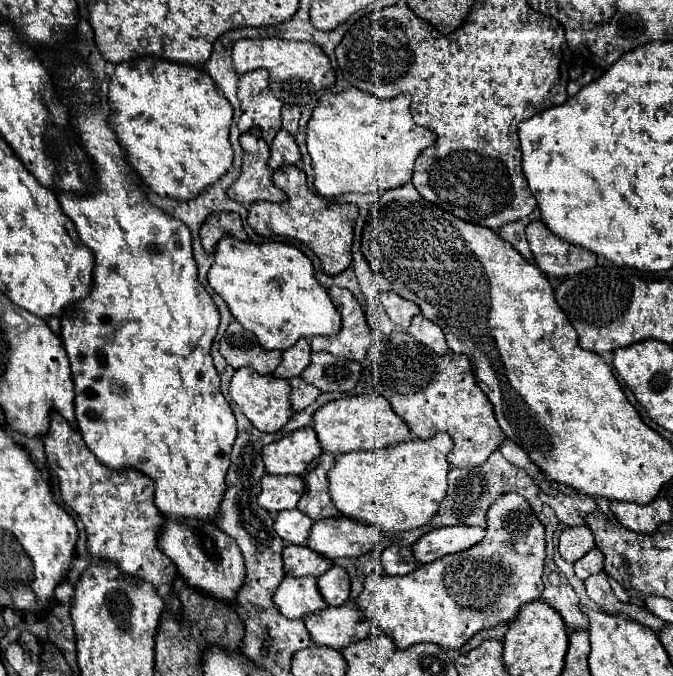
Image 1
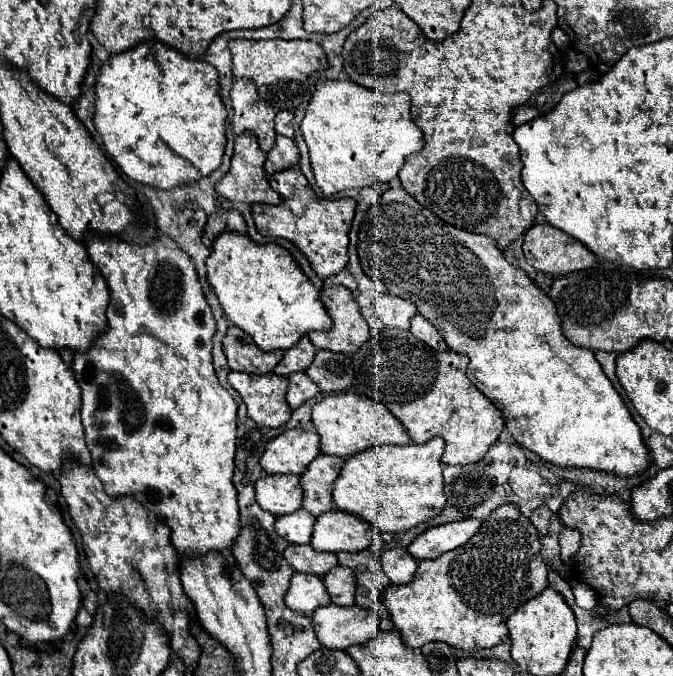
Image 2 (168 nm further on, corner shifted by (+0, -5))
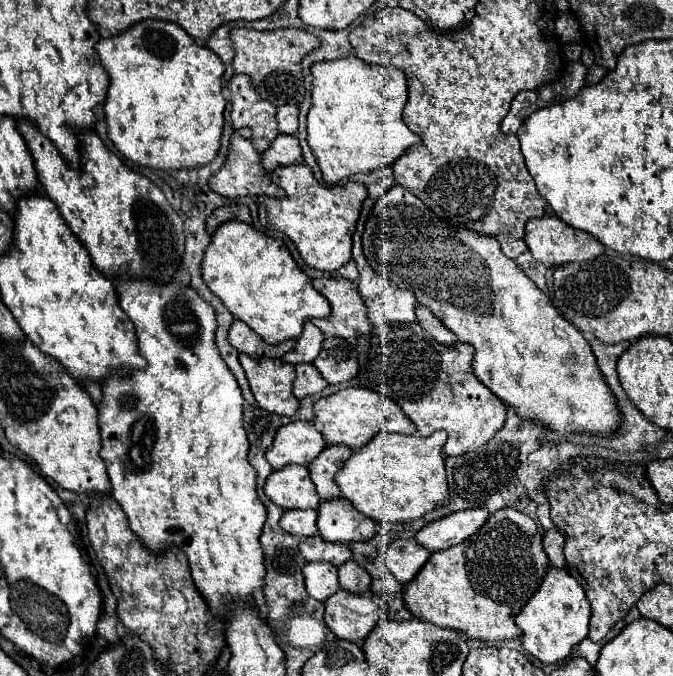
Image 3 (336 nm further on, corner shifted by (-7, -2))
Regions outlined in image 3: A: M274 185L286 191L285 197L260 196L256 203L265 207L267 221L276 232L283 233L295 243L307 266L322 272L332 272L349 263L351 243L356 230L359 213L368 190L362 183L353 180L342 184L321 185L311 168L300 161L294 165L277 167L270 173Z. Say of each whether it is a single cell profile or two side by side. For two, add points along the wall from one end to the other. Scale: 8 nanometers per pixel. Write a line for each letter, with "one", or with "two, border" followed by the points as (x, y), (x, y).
A: one

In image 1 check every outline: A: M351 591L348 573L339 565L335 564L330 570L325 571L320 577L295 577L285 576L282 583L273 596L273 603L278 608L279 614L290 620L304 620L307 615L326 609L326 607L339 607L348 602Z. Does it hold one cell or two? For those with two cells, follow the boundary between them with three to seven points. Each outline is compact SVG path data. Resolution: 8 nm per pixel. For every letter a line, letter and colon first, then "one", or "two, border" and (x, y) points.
A: two, border (317, 578), (317, 590), (329, 605)

